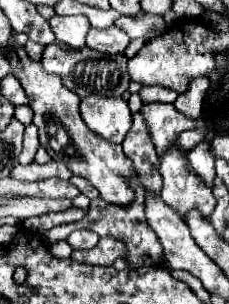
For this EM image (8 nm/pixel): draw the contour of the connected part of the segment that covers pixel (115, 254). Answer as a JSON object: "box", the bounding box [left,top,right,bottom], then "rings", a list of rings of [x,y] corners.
{"box":[72,238,126,266],"rings":[[[102,238],[92,250],[74,250],[72,260],[96,266],[112,266],[116,258],[126,256],[126,248],[122,242],[114,238]]]}

